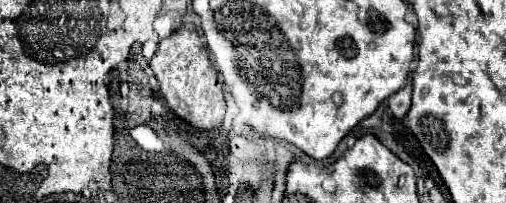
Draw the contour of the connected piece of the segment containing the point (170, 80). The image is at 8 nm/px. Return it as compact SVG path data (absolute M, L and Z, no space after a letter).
M192 23L182 25L168 39L162 39L158 43L158 51L152 57L150 67L160 83L160 93L166 101L158 99L158 103L152 103L152 115L148 125L140 125L130 131L130 137L141 149L147 152L161 152L164 143L162 143L162 133L158 133L158 129L170 129L170 117L176 115L202 131L212 131L222 127L222 119L226 111L224 89L218 83L218 73L208 57L202 37L198 35Z

